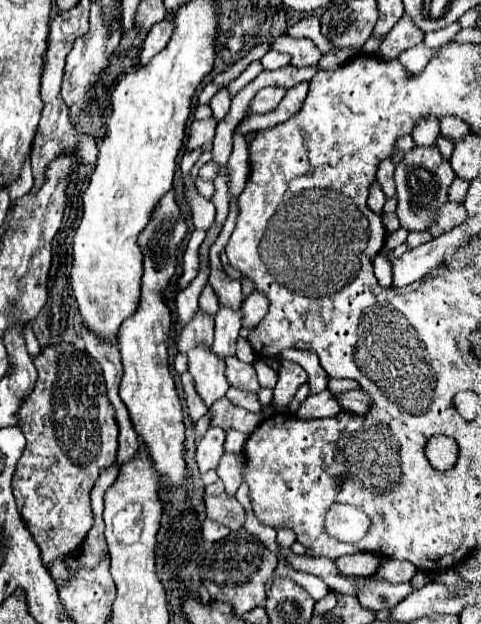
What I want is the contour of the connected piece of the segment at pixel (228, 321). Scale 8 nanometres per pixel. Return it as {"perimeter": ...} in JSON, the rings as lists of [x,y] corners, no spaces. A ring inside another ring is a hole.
{"perimeter":[[[224,305],[218,307],[216,313],[216,327],[214,327],[214,343],[212,349],[218,357],[234,355],[236,353],[236,339],[242,327],[242,307],[228,309]]]}

